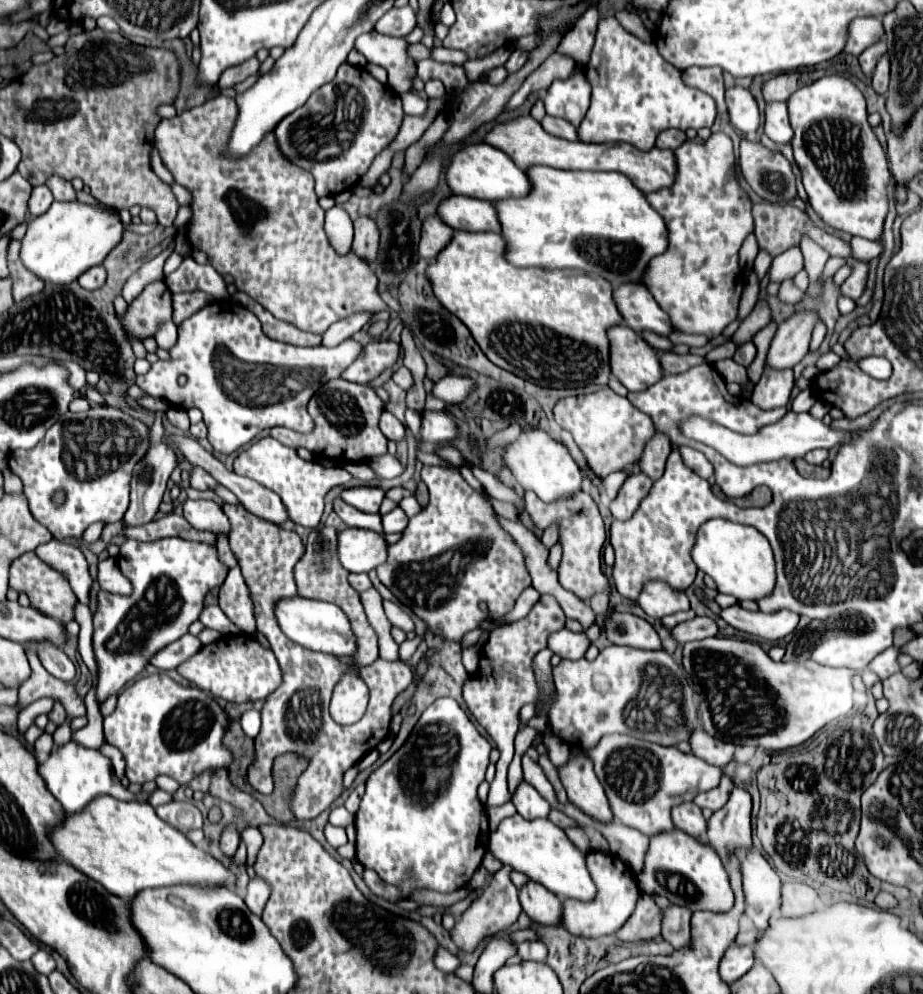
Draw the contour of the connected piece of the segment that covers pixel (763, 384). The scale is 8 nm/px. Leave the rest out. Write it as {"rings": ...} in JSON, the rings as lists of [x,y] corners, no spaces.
{"rings":[[[763,368],[761,380],[755,384],[751,400],[763,408],[771,410],[777,406],[785,406],[789,402],[789,394],[793,390],[793,370],[787,368],[787,372],[775,372],[775,368]]]}

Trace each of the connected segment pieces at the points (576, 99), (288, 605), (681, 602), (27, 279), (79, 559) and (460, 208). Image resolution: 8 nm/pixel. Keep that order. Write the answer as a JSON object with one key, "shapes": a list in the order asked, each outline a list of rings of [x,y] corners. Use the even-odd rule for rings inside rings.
{"shapes":[[[[579,70],[567,80],[555,80],[549,86],[543,102],[549,116],[559,116],[579,126],[591,104],[591,84]]],[[[283,598],[279,604],[275,604],[275,616],[279,620],[279,626],[285,636],[289,636],[293,642],[301,644],[303,648],[315,650],[315,652],[327,652],[339,658],[347,658],[355,654],[355,636],[351,632],[347,616],[343,616],[343,610],[335,604],[307,600],[307,598]]],[[[647,582],[637,602],[651,618],[663,618],[681,610],[689,610],[687,596],[663,582]]],[[[11,240],[9,244],[9,270],[11,270],[11,278],[13,278],[13,296],[15,296],[15,302],[31,296],[31,294],[37,294],[43,290],[45,282],[39,280],[39,276],[35,276],[33,272],[29,272],[23,262],[19,260],[19,248],[21,248],[21,242],[19,240]]],[[[51,540],[51,542],[41,544],[39,548],[35,548],[35,554],[45,564],[51,564],[51,568],[55,568],[59,572],[65,572],[67,582],[71,584],[79,602],[83,602],[83,604],[89,602],[87,594],[89,594],[89,588],[91,588],[93,580],[89,576],[85,556],[81,554],[81,550],[77,546]],[[83,580],[87,580],[87,584],[83,584]]],[[[449,196],[437,206],[439,218],[453,230],[465,232],[499,232],[499,220],[495,208],[487,200]]]]}

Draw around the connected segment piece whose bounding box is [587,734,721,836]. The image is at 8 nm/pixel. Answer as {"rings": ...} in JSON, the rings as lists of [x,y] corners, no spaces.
{"rings":[[[623,734],[603,736],[593,750],[587,750],[587,756],[595,762],[595,774],[611,802],[613,818],[647,836],[673,830],[669,808],[673,808],[673,804],[691,802],[699,792],[715,788],[721,780],[721,770],[717,766],[693,754],[683,754],[677,748],[665,748]]]}

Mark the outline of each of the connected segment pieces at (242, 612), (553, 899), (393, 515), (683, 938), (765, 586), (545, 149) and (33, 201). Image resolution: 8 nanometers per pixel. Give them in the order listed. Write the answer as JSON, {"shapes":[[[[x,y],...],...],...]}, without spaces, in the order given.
{"shapes":[[[[239,568],[229,570],[229,574],[219,590],[219,608],[243,632],[255,634],[257,628],[255,628],[253,604],[251,604],[249,594],[245,590],[247,590],[247,586],[243,584],[243,576],[241,576]]],[[[529,880],[519,890],[519,900],[525,914],[539,924],[559,924],[561,920],[561,900],[543,884]]],[[[397,506],[395,510],[391,510],[389,514],[383,516],[383,532],[385,534],[393,534],[393,532],[403,532],[407,526],[409,518],[405,516],[405,512]]],[[[667,906],[661,910],[661,936],[667,940],[673,948],[683,948],[689,946],[689,920],[691,920],[691,910],[683,906]]],[[[709,520],[697,532],[697,542],[693,548],[693,560],[699,570],[711,576],[717,582],[717,590],[723,594],[731,594],[737,602],[753,600],[769,596],[775,588],[775,560],[767,538],[743,524],[735,524],[729,520]]],[[[519,116],[509,122],[497,124],[491,132],[483,136],[485,144],[507,152],[519,164],[519,168],[527,170],[529,166],[543,164],[559,170],[597,170],[597,172],[621,172],[625,174],[641,192],[657,192],[667,188],[675,180],[675,156],[673,150],[647,150],[641,152],[631,144],[585,144],[585,142],[567,142],[563,138],[549,136],[543,132],[537,120],[531,116]]],[[[37,186],[33,188],[33,194],[29,198],[29,212],[31,216],[39,216],[39,214],[45,214],[49,210],[53,202],[53,196],[51,196],[51,190],[47,186]]]]}

